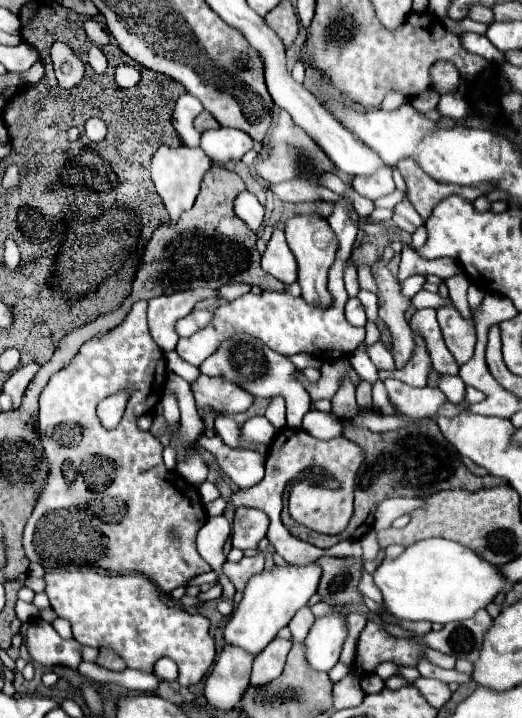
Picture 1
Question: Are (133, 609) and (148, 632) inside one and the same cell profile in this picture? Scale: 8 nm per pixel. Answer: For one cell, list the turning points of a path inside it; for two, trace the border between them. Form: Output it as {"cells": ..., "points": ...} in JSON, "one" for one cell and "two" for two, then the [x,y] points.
{"cells":"one","points":[[151,632]]}

